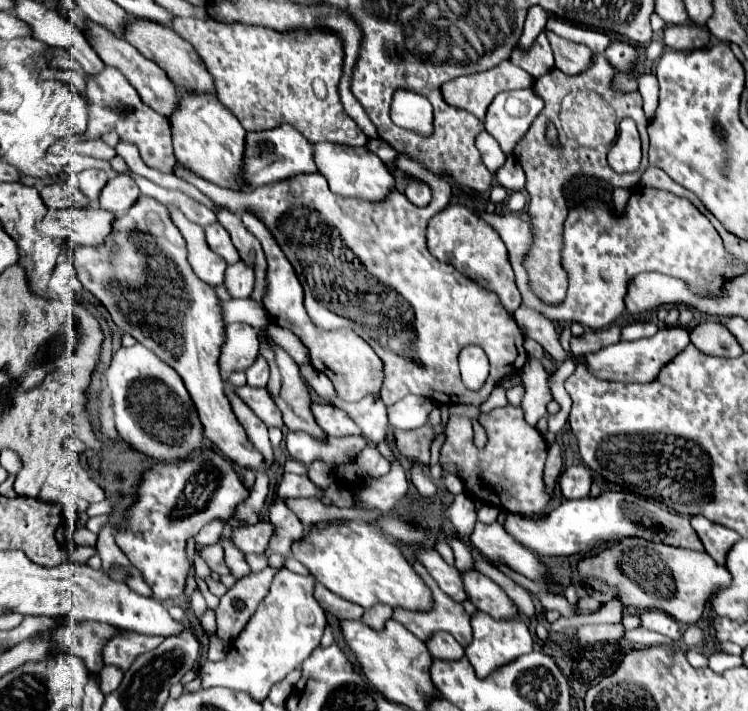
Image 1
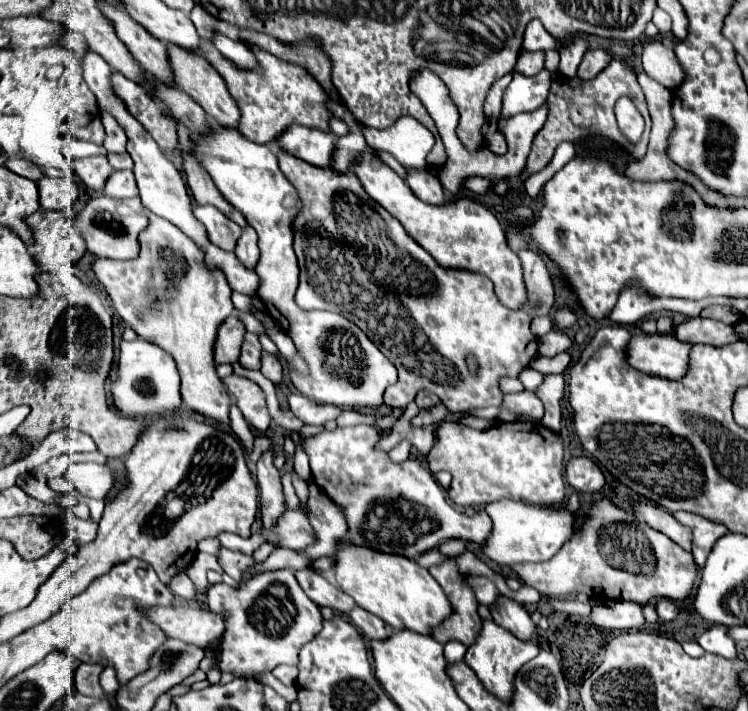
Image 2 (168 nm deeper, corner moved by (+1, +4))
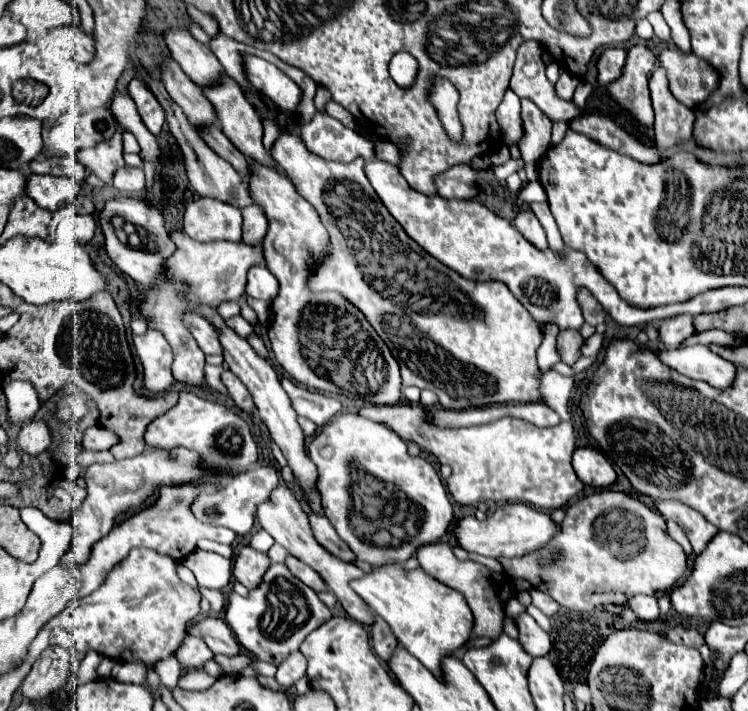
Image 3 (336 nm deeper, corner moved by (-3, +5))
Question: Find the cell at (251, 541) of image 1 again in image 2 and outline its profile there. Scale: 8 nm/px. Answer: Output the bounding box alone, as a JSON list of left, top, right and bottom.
[261,511,313,549]

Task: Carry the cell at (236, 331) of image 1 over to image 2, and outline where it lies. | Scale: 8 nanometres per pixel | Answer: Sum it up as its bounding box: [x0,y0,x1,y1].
[215,315,245,363]

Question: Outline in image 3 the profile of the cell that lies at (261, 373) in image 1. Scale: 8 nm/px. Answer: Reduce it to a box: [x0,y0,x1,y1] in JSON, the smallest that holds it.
[227,316,253,338]

